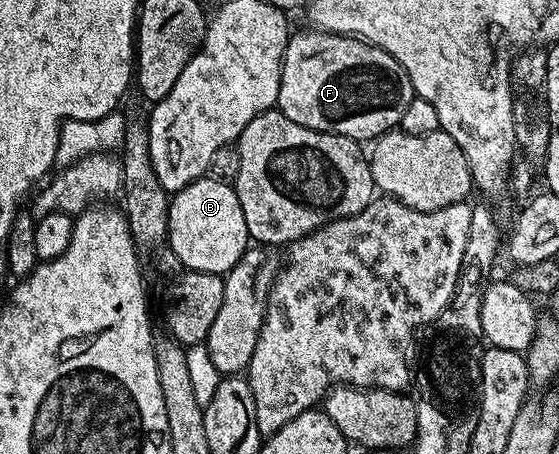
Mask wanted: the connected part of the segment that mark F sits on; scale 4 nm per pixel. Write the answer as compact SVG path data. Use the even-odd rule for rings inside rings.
M295 31L290 37L282 59L277 111L292 118L292 122L300 122L300 126L340 134L359 142L373 142L385 132L397 129L404 118L404 110L408 110L415 97L414 87L404 66L400 66L392 54L364 40L340 36L336 32L309 31Z

